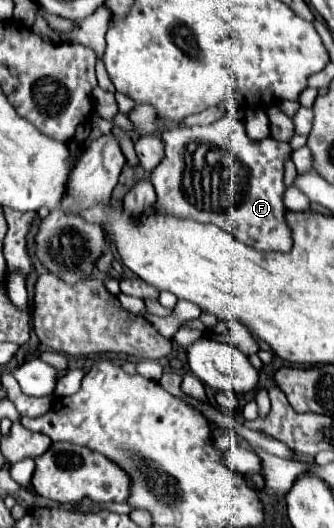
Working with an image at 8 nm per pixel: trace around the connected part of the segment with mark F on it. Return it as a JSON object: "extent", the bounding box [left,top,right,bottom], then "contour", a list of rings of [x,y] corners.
{"extent":[152,116,292,252],"contour":[[[224,116],[208,126],[176,126],[162,132],[164,160],[152,170],[152,184],[158,194],[158,206],[174,216],[196,222],[216,224],[232,232],[240,242],[262,252],[290,252],[290,228],[284,222],[284,160],[292,154],[290,144],[274,138],[250,140],[244,124],[234,116]]]}

